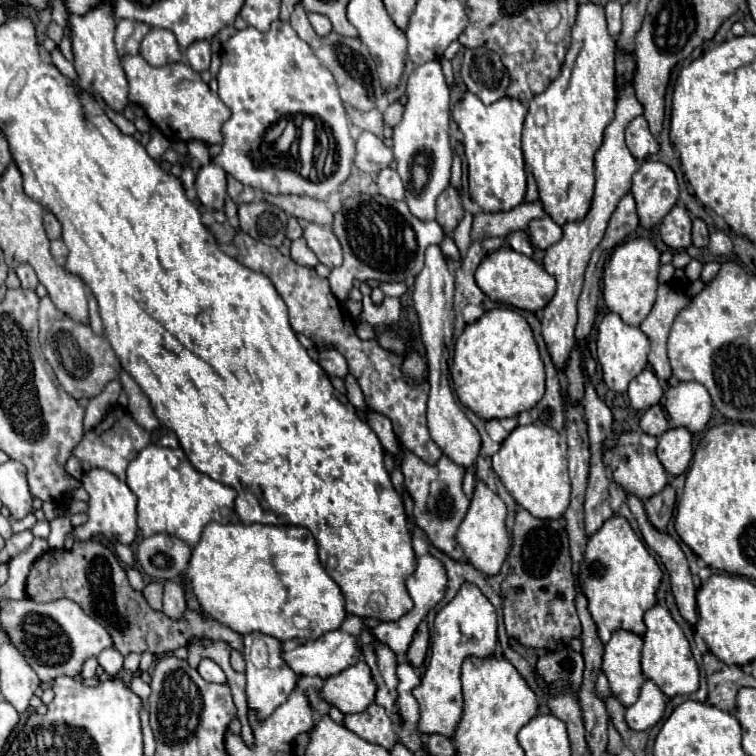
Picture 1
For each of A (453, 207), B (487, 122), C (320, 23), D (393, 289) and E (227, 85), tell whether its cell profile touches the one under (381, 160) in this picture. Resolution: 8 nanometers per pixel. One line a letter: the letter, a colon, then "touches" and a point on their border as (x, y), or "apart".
A: apart
B: apart
C: apart
D: apart
E: touches (354, 154)

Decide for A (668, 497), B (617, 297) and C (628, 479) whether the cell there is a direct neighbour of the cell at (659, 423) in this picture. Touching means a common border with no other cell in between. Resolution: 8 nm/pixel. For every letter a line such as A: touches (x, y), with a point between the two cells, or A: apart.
A: apart
B: apart
C: touches (647, 434)

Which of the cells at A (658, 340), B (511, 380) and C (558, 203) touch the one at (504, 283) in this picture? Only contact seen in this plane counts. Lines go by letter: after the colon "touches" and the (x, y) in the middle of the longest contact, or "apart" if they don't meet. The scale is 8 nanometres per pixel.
A: apart
B: touches (511, 306)
C: apart

